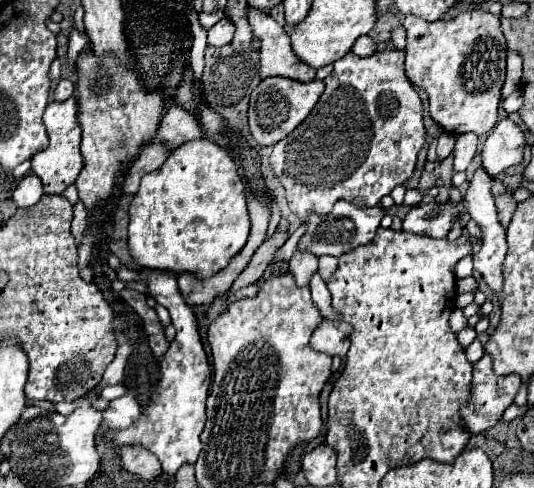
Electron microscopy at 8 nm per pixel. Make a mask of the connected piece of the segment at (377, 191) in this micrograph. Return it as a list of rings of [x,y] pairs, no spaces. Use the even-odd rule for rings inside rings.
[[[385,50],[385,56],[369,56],[369,58],[359,58],[353,52],[347,52],[341,60],[333,62],[333,72],[325,78],[325,92],[321,94],[321,100],[317,102],[317,108],[313,108],[313,112],[303,120],[301,128],[297,128],[297,132],[289,134],[285,140],[277,142],[273,146],[271,152],[271,166],[275,176],[281,180],[283,188],[285,188],[285,196],[287,196],[287,204],[289,210],[299,218],[305,220],[305,214],[311,210],[315,214],[327,214],[337,200],[347,200],[357,204],[359,208],[367,208],[367,206],[375,206],[379,204],[379,200],[383,196],[387,196],[397,184],[405,184],[415,170],[415,162],[417,162],[417,154],[419,150],[425,146],[427,142],[427,132],[423,128],[423,106],[421,106],[421,98],[419,94],[413,90],[411,82],[405,76],[405,68],[403,68],[403,60],[405,60],[405,52],[401,50]]]

